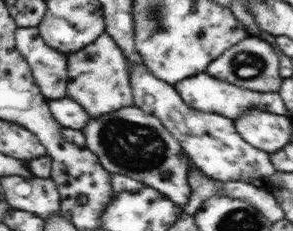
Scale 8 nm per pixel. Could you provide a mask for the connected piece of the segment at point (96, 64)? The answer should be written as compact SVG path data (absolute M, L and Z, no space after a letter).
M107 32L95 42L73 54L66 54L69 64L67 94L93 118L110 115L111 112L134 106L134 91L131 85L130 62L118 42Z

